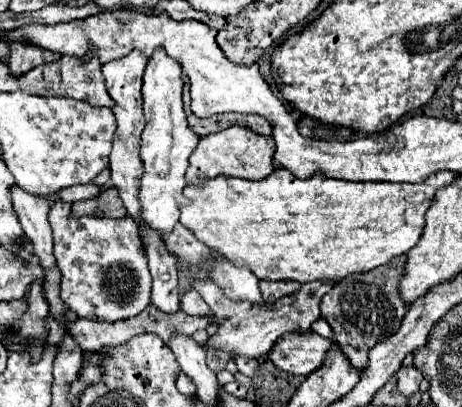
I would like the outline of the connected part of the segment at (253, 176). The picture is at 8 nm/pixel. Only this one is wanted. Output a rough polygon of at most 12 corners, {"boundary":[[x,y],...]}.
{"boundary":[[232,126],[200,138],[186,182],[262,180],[272,136]]}

